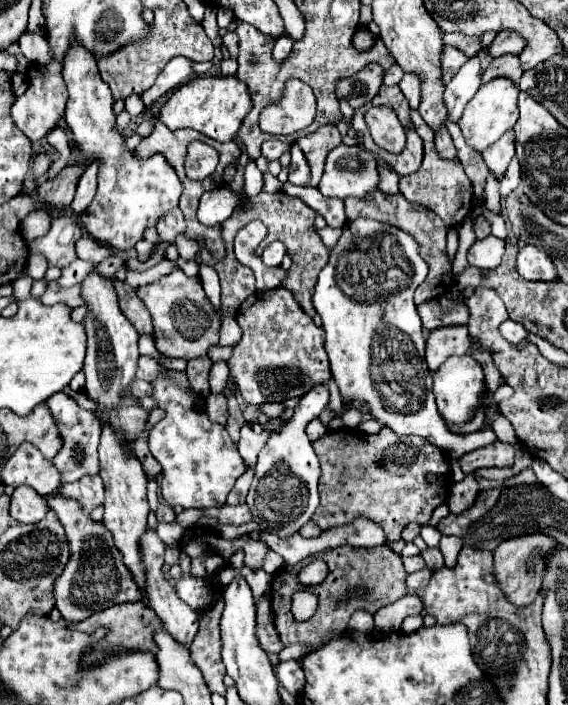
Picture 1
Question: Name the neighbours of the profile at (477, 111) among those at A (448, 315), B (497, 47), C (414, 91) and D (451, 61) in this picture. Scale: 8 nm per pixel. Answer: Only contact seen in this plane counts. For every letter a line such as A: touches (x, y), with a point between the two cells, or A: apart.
A: apart
B: apart
C: apart
D: apart

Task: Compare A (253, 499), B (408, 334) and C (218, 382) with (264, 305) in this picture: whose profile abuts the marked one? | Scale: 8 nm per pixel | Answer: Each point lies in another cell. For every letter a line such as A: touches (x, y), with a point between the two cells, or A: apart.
A: touches (310, 388)
B: touches (325, 351)
C: touches (228, 369)

